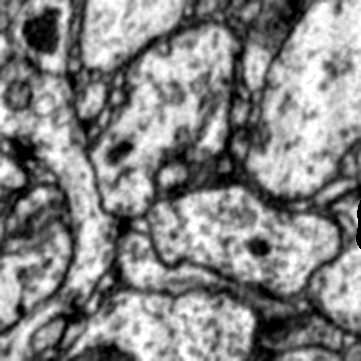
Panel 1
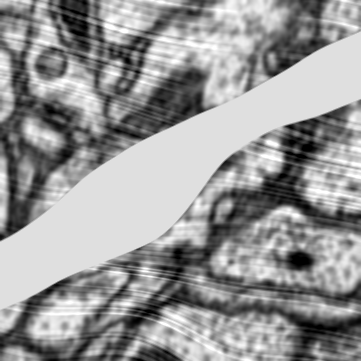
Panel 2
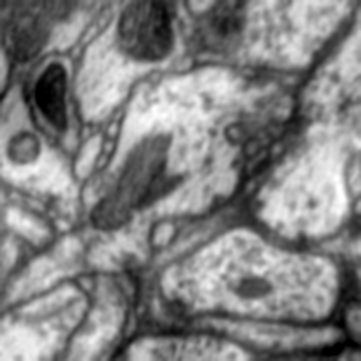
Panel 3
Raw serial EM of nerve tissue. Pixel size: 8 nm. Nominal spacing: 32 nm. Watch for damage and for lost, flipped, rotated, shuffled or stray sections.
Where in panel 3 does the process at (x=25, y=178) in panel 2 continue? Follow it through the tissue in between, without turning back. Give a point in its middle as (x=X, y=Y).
(x=9, y=250)

